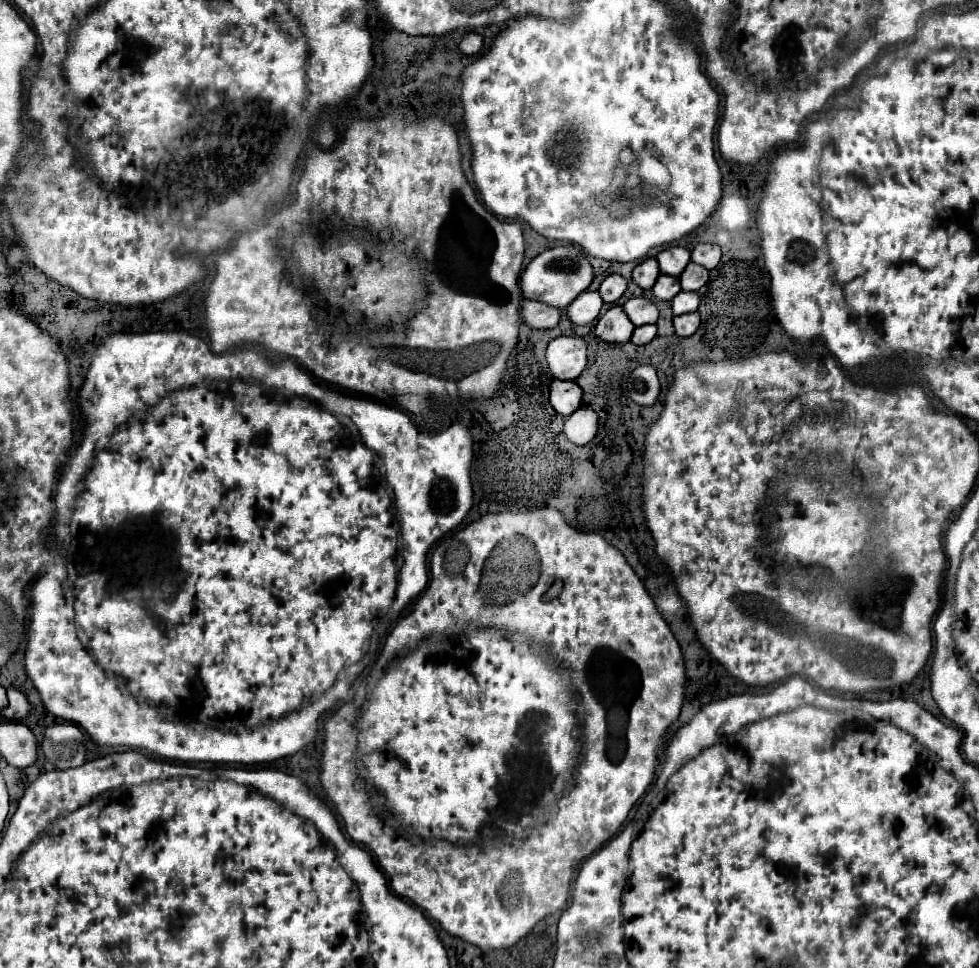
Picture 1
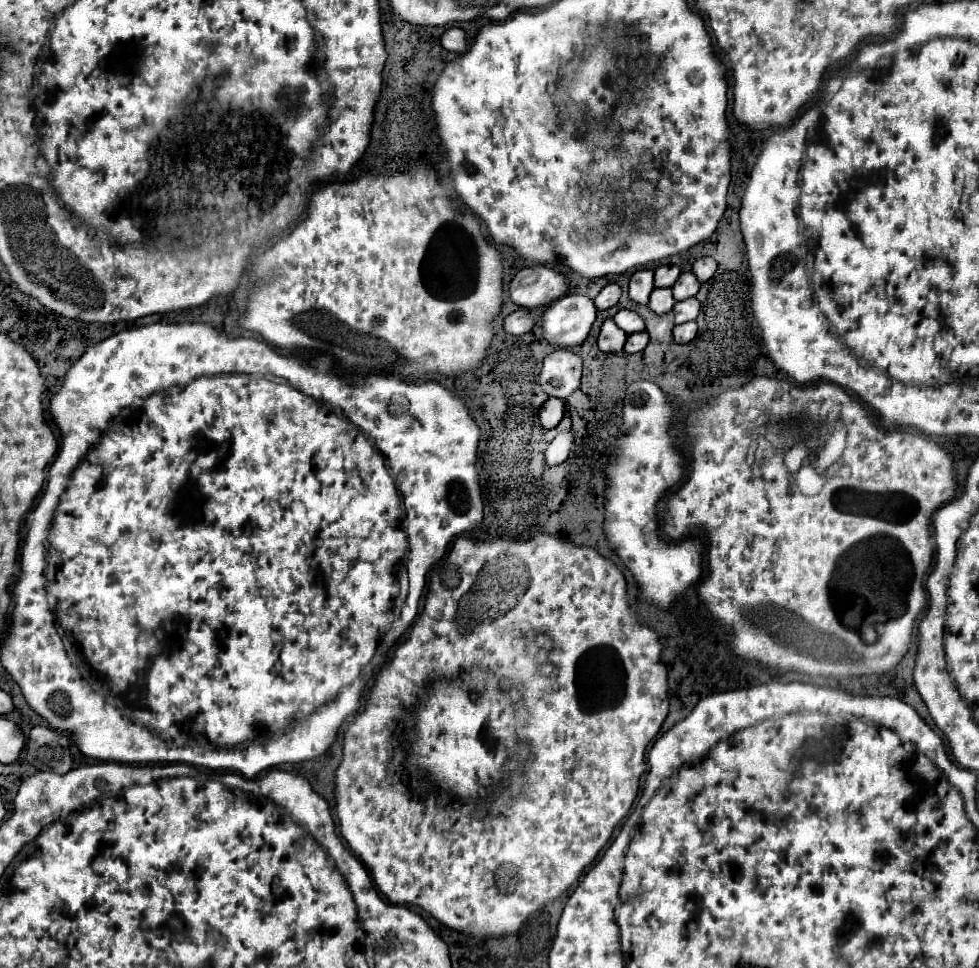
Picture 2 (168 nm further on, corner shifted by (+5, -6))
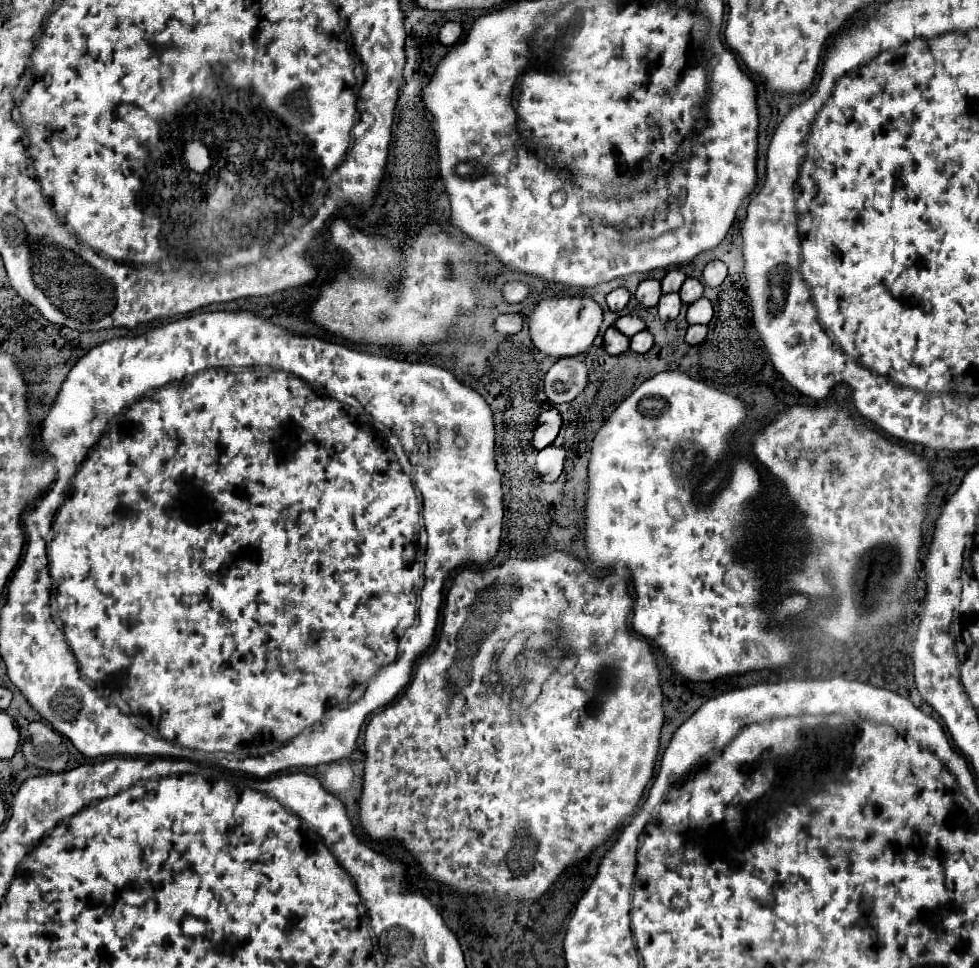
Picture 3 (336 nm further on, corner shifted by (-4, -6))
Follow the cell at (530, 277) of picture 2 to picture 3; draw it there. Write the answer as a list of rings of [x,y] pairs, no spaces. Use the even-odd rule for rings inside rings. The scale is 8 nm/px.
[[[512,281],[502,287],[502,297],[508,303],[520,303],[526,295],[528,295],[528,285],[524,285],[520,281]]]

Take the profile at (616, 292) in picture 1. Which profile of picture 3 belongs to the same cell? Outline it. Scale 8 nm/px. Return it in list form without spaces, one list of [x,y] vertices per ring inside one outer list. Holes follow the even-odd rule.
[[[614,289],[614,291],[610,291],[608,297],[606,297],[610,311],[622,311],[622,309],[626,307],[628,299],[630,299],[630,293],[628,293],[626,289]]]

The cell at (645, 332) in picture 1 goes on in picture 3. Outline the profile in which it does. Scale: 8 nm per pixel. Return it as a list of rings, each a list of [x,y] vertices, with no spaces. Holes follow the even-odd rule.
[[[640,331],[630,339],[630,349],[636,353],[646,353],[654,343],[654,337],[650,335],[650,331]]]

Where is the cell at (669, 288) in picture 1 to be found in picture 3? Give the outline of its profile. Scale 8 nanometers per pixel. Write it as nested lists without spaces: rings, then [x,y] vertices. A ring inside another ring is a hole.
[[[678,293],[662,295],[658,301],[658,313],[660,313],[662,321],[676,319],[680,315],[680,309],[682,309],[682,301],[678,299]]]

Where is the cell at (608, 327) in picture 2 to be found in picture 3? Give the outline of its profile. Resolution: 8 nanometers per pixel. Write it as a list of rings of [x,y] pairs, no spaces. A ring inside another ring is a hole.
[[[610,327],[604,333],[604,349],[608,355],[620,355],[620,353],[628,351],[628,345],[630,345],[630,339],[626,335],[622,335],[616,327]]]

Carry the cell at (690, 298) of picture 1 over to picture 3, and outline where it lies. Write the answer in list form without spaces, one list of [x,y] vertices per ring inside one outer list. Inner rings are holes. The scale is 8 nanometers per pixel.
[[[702,297],[702,299],[698,299],[696,303],[692,303],[692,305],[688,307],[688,315],[686,315],[686,319],[688,319],[690,325],[694,325],[694,323],[702,323],[702,325],[706,325],[706,323],[710,323],[712,315],[714,315],[712,303],[710,303],[706,297]]]

